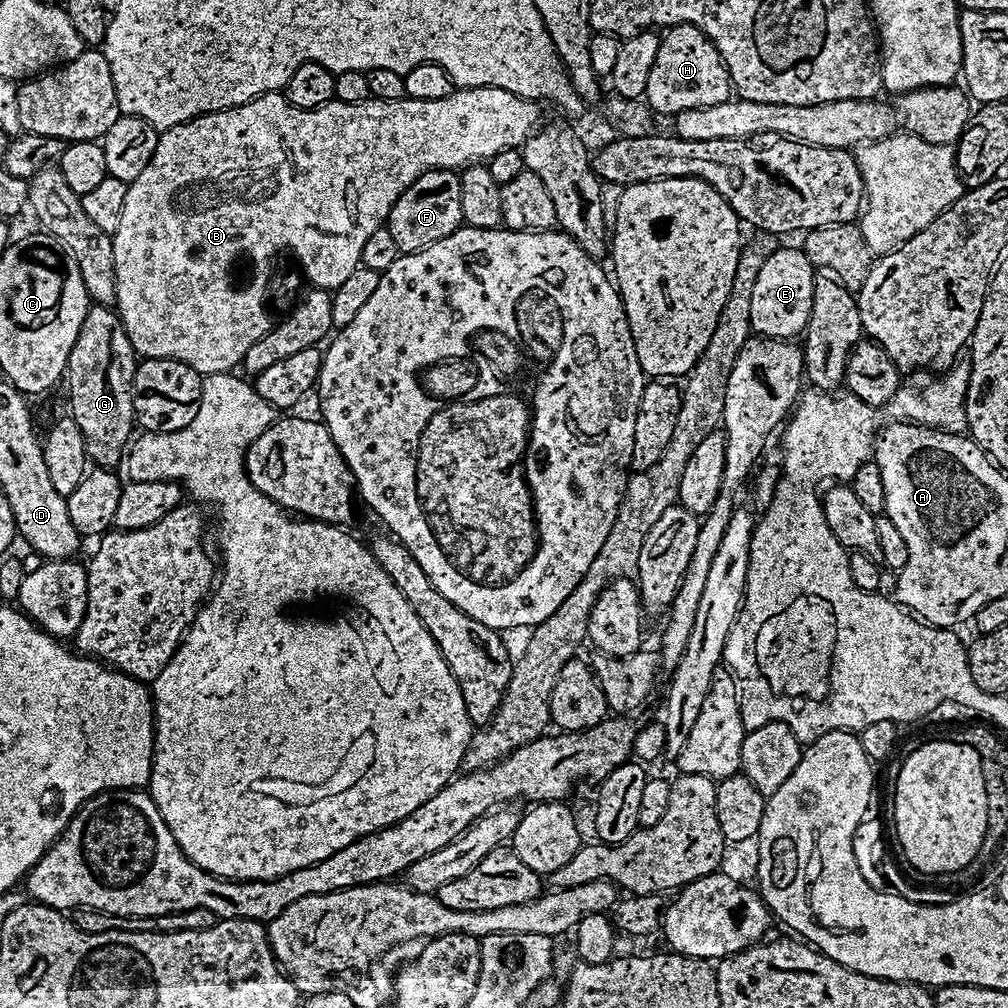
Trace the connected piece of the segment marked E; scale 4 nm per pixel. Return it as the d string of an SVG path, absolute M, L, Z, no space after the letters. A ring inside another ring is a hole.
M799 247L780 248L777 252L768 252L756 275L752 287L752 299L748 301L747 313L752 321L752 332L761 336L774 336L777 338L796 338L808 327L808 320L812 317L812 303L814 302L814 286L817 273L814 266L808 261L808 256Z

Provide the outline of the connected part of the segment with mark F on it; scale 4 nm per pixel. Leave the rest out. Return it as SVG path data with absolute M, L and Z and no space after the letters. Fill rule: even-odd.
M428 169L399 196L391 207L386 227L394 237L401 253L416 252L426 245L440 241L463 225L461 182L453 169Z

